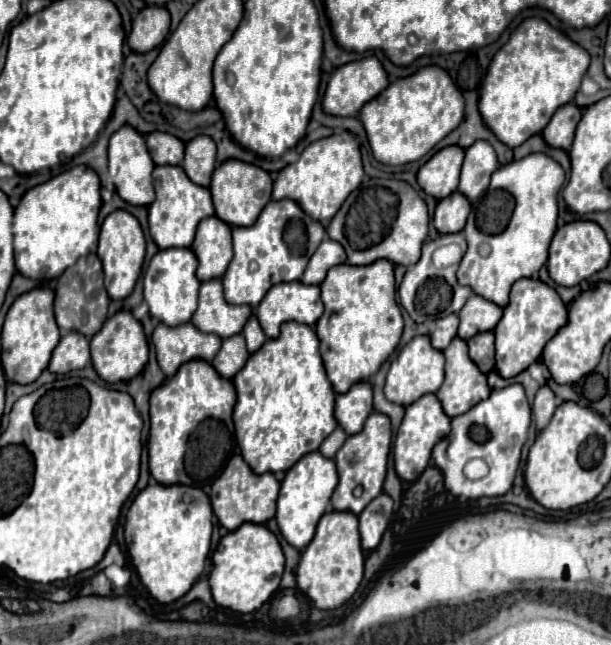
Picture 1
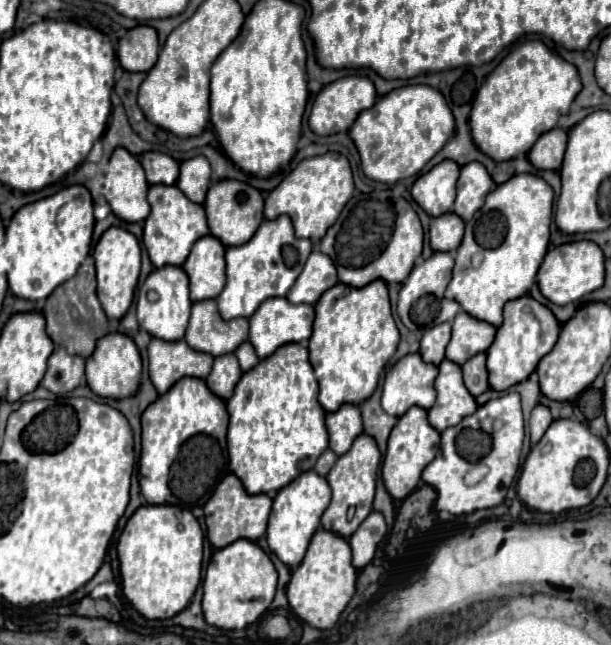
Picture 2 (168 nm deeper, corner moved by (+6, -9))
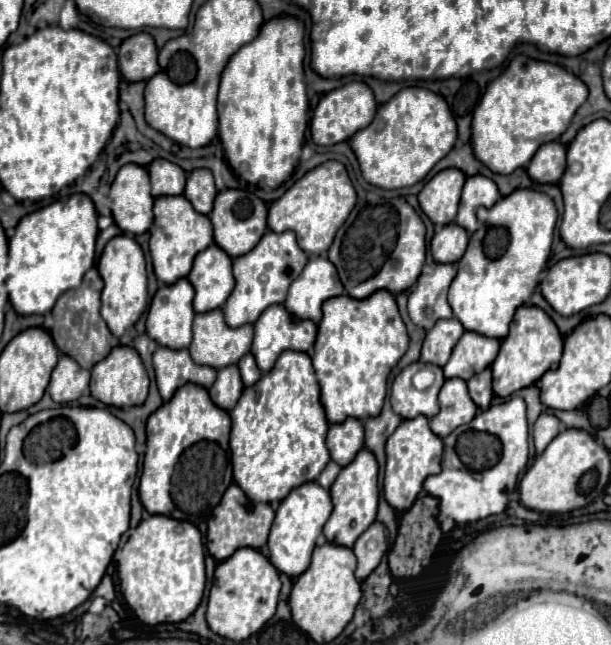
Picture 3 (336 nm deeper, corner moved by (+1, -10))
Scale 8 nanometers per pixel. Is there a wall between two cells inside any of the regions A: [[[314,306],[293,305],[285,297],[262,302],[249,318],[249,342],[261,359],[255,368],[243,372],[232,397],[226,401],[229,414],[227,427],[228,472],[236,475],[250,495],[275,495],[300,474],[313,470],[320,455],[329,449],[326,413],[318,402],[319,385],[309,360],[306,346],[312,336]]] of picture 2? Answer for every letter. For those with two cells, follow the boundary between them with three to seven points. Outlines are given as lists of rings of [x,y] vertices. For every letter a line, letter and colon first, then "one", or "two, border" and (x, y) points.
A: two, border (305, 344), (303, 342), (287, 342), (261, 360)

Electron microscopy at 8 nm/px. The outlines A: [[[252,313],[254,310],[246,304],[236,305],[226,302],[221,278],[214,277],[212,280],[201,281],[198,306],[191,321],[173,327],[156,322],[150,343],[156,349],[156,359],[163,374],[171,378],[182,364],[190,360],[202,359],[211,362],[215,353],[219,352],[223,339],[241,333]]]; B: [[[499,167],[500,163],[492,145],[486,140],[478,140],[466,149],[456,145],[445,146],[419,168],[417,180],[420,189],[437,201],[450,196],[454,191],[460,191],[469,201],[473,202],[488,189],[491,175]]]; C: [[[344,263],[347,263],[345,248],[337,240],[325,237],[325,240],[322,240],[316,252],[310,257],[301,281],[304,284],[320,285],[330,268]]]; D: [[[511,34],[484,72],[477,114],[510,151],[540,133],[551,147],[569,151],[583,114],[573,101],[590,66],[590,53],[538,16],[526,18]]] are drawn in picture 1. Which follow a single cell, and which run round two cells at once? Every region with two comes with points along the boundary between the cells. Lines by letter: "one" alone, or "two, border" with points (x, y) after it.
A: two, border (190, 321), (200, 330), (213, 332), (222, 339)
B: two, border (465, 149), (458, 176), (457, 190)
C: one
D: two, border (572, 101), (564, 103), (551, 116), (541, 132)

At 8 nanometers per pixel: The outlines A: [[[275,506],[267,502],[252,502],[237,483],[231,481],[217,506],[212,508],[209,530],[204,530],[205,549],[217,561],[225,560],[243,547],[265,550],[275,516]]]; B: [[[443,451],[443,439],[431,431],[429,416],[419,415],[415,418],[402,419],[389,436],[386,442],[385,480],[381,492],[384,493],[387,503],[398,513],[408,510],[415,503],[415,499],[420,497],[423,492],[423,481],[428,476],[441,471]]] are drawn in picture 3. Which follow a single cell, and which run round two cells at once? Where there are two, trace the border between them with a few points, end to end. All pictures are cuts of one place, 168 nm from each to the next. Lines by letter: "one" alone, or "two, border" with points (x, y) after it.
A: one
B: one

